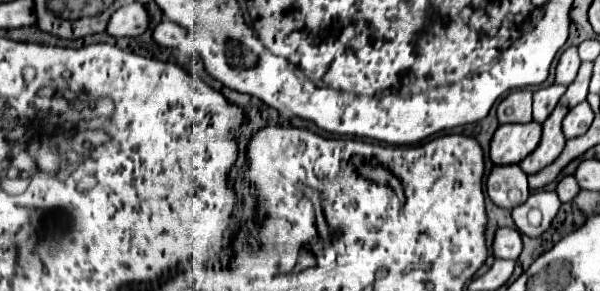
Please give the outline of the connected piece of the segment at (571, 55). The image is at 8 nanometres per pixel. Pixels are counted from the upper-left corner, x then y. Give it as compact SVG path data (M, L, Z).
M577 47L565 49L561 59L559 59L557 71L555 71L555 83L569 85L577 77L579 65L581 65L581 59L579 59L579 53L577 53Z

